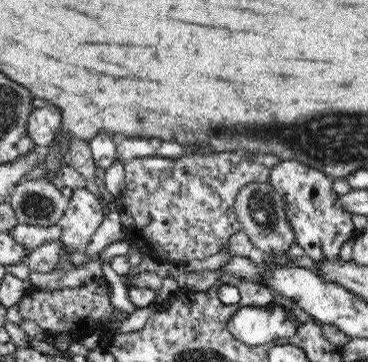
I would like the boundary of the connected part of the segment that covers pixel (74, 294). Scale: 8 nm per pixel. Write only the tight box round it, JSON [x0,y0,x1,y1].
[20,280,129,341]

